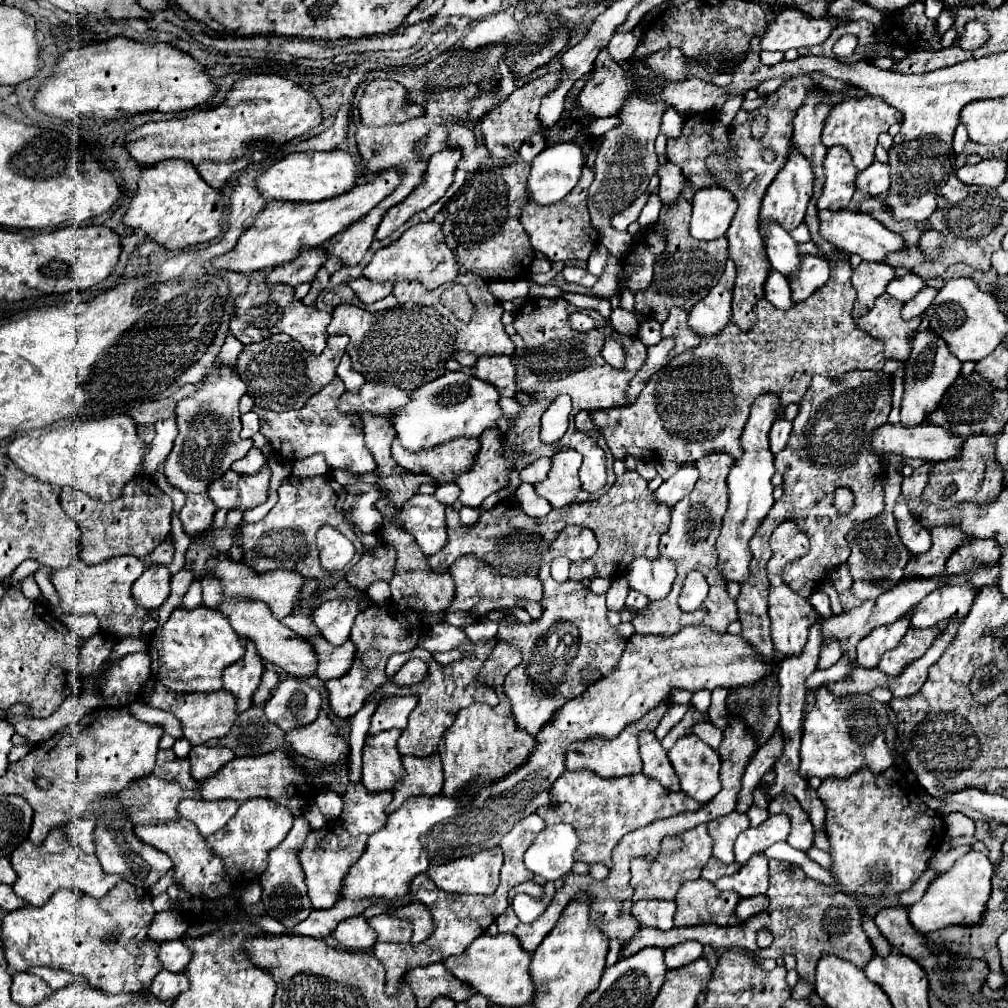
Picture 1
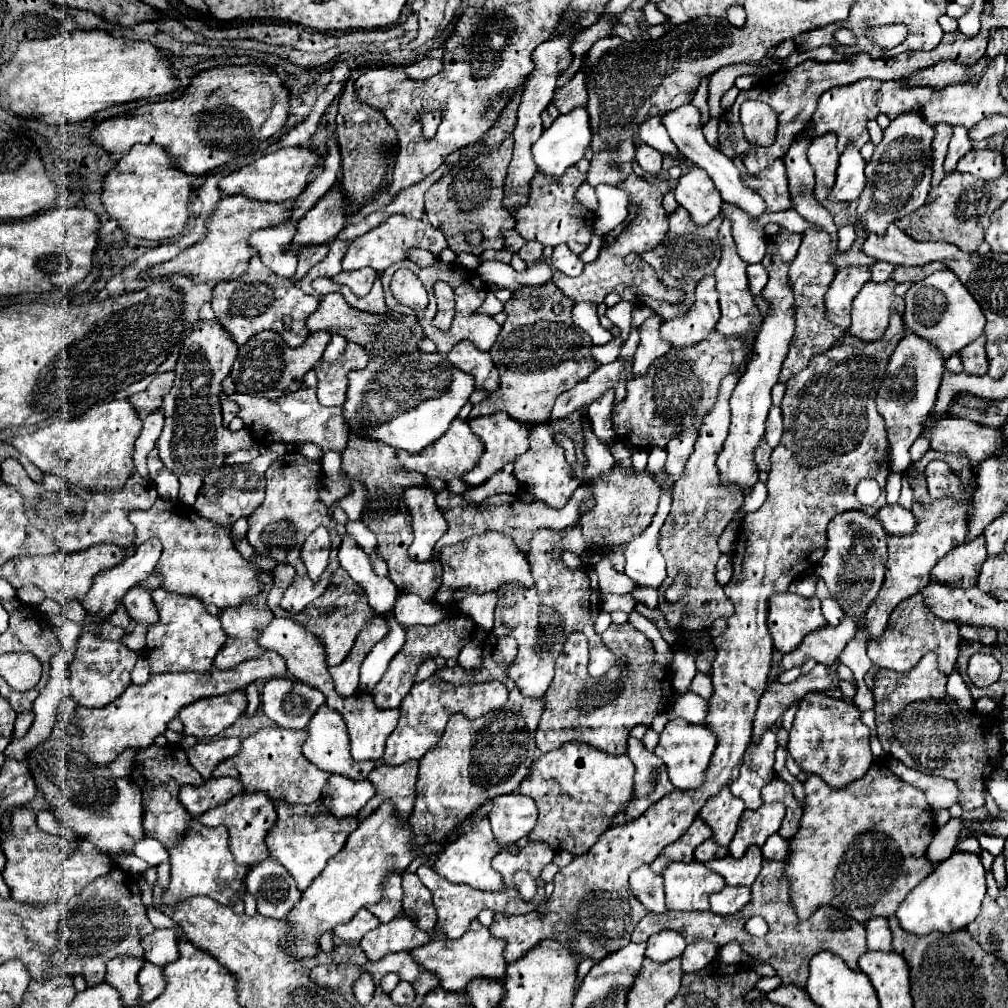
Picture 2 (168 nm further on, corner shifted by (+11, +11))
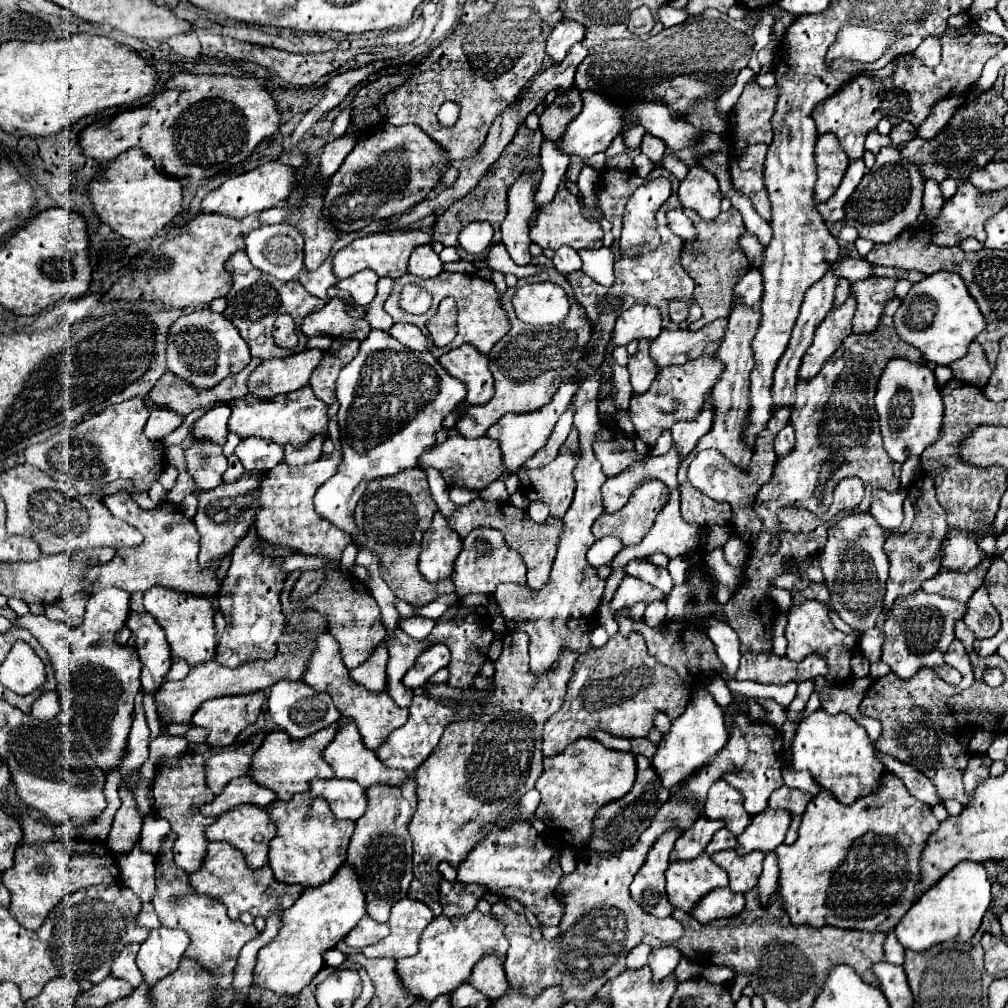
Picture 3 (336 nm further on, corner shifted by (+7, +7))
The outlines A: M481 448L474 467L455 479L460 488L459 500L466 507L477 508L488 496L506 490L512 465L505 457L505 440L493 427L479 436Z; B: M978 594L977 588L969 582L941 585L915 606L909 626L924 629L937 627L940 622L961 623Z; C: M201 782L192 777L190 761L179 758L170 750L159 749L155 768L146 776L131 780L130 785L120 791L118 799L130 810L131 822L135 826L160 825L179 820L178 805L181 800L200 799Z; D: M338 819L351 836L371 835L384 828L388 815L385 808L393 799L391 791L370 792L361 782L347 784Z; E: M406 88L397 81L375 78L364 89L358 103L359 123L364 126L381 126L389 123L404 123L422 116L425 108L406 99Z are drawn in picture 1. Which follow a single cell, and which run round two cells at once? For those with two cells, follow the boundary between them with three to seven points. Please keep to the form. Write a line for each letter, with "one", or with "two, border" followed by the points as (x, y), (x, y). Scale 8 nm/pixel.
A: one
B: one
C: one
D: one
E: one

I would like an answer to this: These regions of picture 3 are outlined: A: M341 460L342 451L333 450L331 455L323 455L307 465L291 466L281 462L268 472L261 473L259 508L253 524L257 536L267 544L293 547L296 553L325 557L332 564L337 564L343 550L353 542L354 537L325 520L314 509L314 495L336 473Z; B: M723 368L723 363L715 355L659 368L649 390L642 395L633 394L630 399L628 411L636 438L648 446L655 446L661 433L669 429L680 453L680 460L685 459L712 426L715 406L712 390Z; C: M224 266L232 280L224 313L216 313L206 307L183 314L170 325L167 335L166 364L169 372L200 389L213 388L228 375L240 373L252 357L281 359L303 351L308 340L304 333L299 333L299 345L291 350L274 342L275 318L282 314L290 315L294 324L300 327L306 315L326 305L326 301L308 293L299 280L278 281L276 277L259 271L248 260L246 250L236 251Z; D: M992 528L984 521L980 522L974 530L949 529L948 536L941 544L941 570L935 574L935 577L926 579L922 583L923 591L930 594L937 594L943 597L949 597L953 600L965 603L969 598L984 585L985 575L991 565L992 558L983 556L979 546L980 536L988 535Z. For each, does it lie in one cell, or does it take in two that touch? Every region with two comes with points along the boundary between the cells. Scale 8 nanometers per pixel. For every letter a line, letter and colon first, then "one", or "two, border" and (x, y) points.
A: one
B: two, border (711, 392), (704, 398), (699, 412), (694, 418), (691, 420), (678, 420), (669, 429)
C: two, border (224, 313), (224, 316), (236, 328), (247, 344), (252, 356)
D: two, border (984, 556), (971, 570), (966, 572), (948, 569), (941, 570)

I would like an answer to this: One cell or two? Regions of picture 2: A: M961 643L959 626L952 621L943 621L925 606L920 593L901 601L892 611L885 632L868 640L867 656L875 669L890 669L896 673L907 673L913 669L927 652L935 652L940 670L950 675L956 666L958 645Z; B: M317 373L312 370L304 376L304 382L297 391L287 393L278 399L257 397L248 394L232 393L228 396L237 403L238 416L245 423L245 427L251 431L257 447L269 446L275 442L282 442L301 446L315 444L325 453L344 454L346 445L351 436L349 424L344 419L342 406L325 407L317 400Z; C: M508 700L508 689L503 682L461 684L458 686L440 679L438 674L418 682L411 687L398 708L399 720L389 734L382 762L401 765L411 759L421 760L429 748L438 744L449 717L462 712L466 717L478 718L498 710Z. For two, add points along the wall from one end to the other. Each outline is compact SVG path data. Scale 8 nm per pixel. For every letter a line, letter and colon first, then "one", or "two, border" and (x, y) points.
A: one
B: one
C: one

